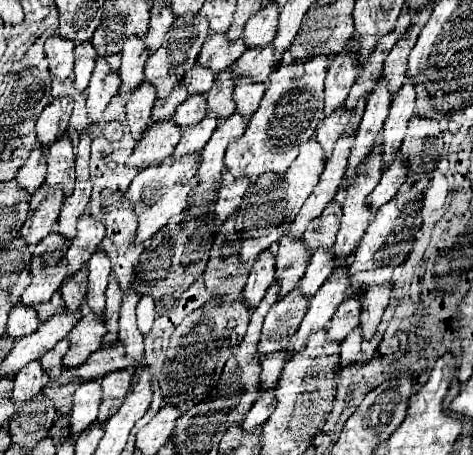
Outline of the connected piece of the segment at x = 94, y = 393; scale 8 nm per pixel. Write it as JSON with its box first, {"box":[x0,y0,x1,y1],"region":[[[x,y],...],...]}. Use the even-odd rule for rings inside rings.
{"box":[71,381,101,433],"region":[[[85,381],[73,395],[71,411],[71,433],[81,433],[97,419],[97,409],[101,405],[101,385],[99,381]]]}

